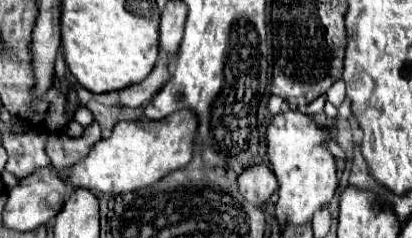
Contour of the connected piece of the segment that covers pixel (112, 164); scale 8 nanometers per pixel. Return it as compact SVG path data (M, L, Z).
M177 111L159 121L119 121L113 127L111 137L99 139L91 147L89 155L69 167L65 183L73 189L89 189L97 197L139 191L157 183L175 169L185 167L191 161L195 135L197 117L191 111Z

